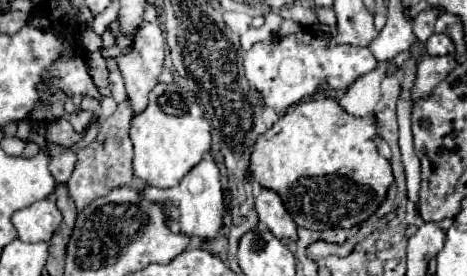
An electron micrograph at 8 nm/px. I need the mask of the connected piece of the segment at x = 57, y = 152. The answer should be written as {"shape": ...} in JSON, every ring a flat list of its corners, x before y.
{"shape":[[45,143,41,149,49,149,49,171,57,183,67,183,75,167,75,153,55,143]]}

